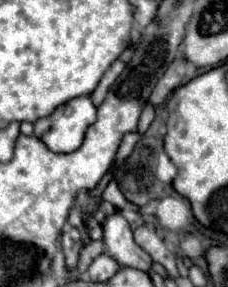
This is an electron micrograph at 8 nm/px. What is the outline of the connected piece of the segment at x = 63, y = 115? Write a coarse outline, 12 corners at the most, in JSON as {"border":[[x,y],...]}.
{"border":[[79,96],[35,122],[53,152],[81,146],[97,118],[91,96]]}

